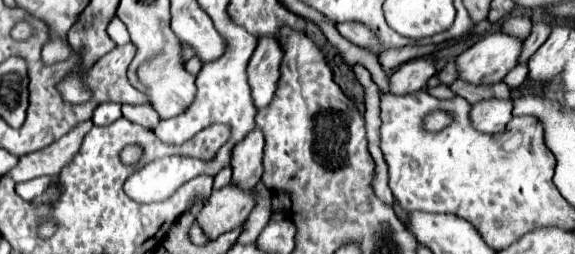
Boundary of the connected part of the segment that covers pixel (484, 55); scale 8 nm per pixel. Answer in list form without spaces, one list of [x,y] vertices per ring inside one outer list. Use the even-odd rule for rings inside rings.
[[[494,32],[478,40],[456,58],[458,78],[470,84],[496,84],[514,66],[522,42],[504,32]]]

